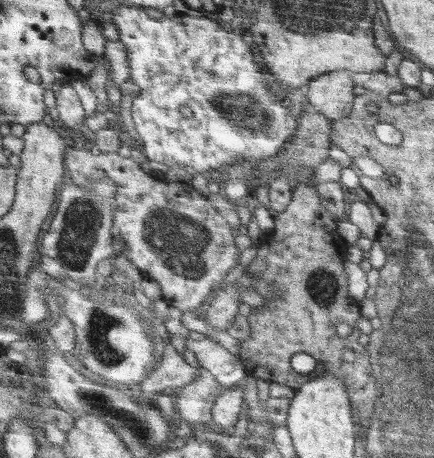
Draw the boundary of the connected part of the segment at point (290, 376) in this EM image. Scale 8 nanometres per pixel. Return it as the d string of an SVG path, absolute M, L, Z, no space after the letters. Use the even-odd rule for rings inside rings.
M312 181L302 182L293 190L291 202L286 211L275 214L276 230L272 235L272 240L260 248L260 260L258 256L250 262L250 266L246 268L245 274L256 273L260 280L253 284L253 289L260 293L263 298L274 299L272 308L268 308L268 312L262 314L264 320L260 320L260 308L254 307L252 312L247 316L247 322L250 324L250 336L242 342L243 348L236 354L240 362L246 367L245 371L251 378L262 378L268 383L278 382L290 386L294 391L298 390L302 385L314 380L315 376L321 376L325 372L329 372L334 376L342 379L346 386L347 394L351 399L351 410L354 411L355 421L362 426L368 435L368 430L372 428L373 415L376 414L376 382L372 378L372 370L370 370L370 360L368 360L368 352L366 348L358 344L358 327L356 320L360 318L360 310L358 310L358 301L354 297L348 296L348 278L344 272L344 256L346 248L349 244L342 244L342 240L338 238L338 223L343 217L336 217L324 209L324 203L316 191L315 184ZM267 286L275 286L275 292L269 292ZM336 324L348 324L352 326L353 332L346 338L336 336L334 328ZM297 352L306 352L316 360L316 366L313 371L305 374L299 374L290 366L290 359Z

